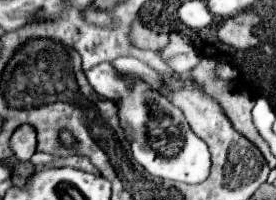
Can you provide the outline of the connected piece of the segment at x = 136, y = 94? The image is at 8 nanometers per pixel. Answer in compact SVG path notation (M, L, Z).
M109 62L97 64L97 66L93 66L91 70L87 70L85 74L87 74L89 84L95 88L95 92L99 92L99 94L103 94L103 96L107 96L107 98L111 98L111 100L115 100L115 102L119 104L118 116L121 116L123 130L125 130L125 134L127 134L127 138L129 138L129 142L131 142L133 158L135 158L149 174L153 174L153 176L157 176L157 178L163 178L163 180L187 182L187 184L199 184L199 182L203 182L203 180L207 178L209 166L211 166L207 144L205 144L201 138L197 138L193 132L189 132L187 120L183 118L181 110L175 108L175 106L171 106L171 102L169 102L163 94L155 92L147 82L137 82L135 86L129 88L129 86L119 78L119 72L117 72Z

